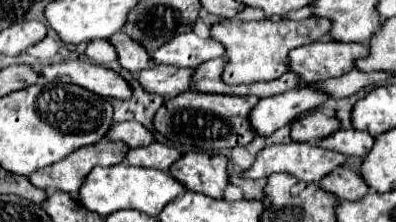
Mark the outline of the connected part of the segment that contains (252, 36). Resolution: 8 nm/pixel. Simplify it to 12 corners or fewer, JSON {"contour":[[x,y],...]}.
{"contour":[[222,20],[212,38],[228,56],[226,84],[270,82],[288,52],[330,32],[306,20]]}

